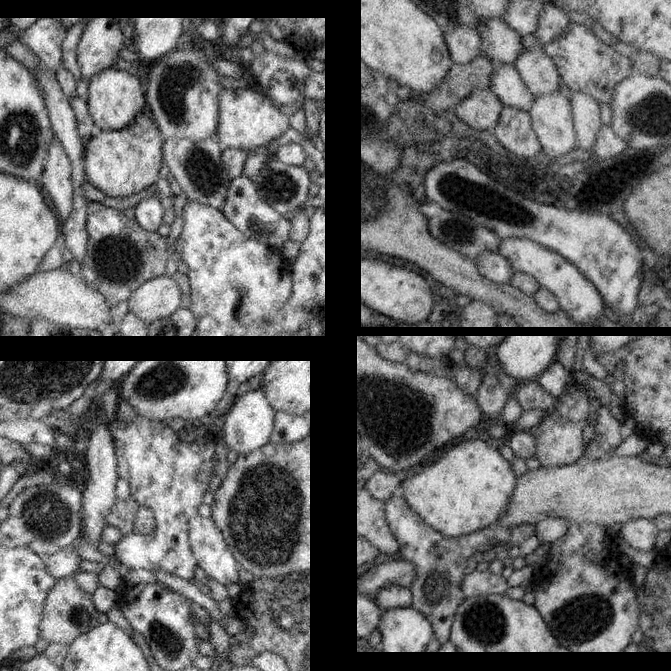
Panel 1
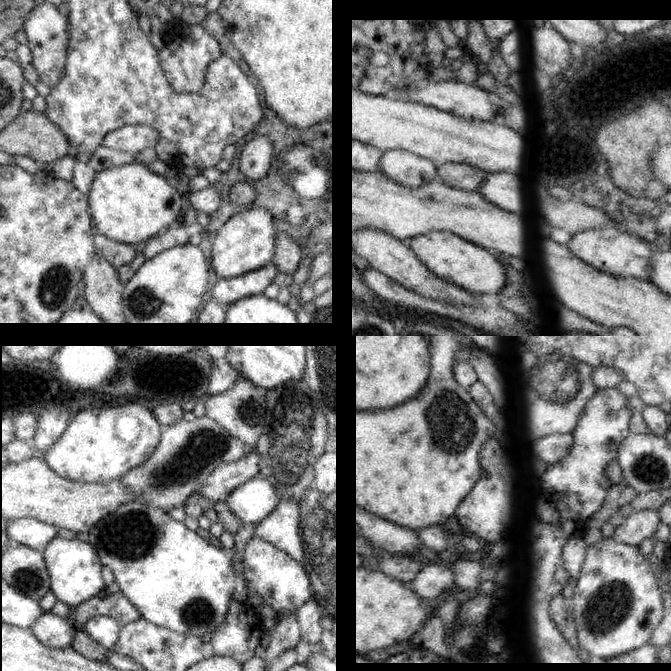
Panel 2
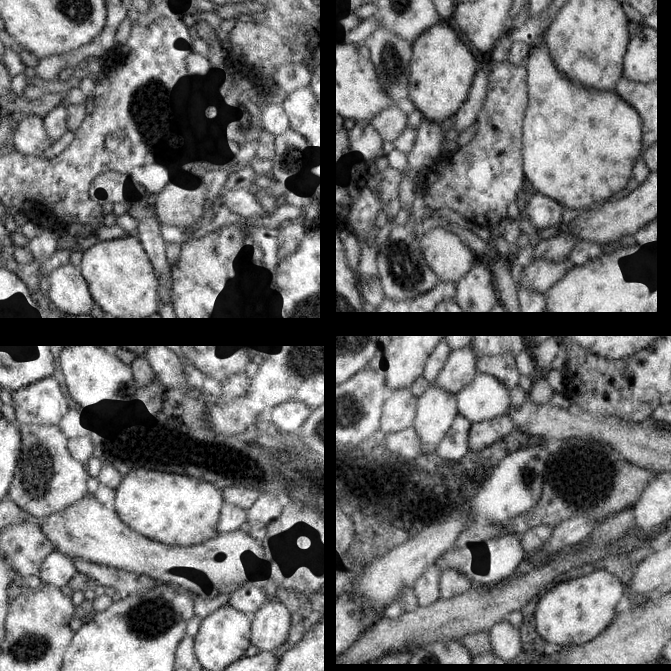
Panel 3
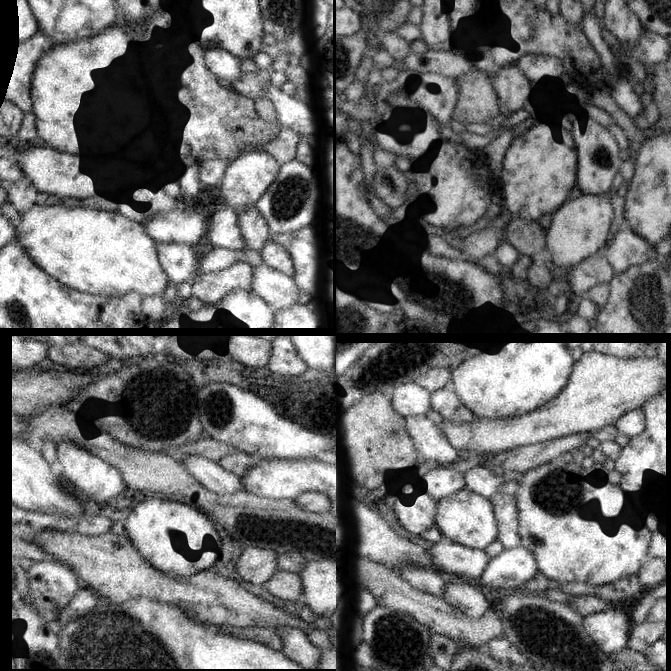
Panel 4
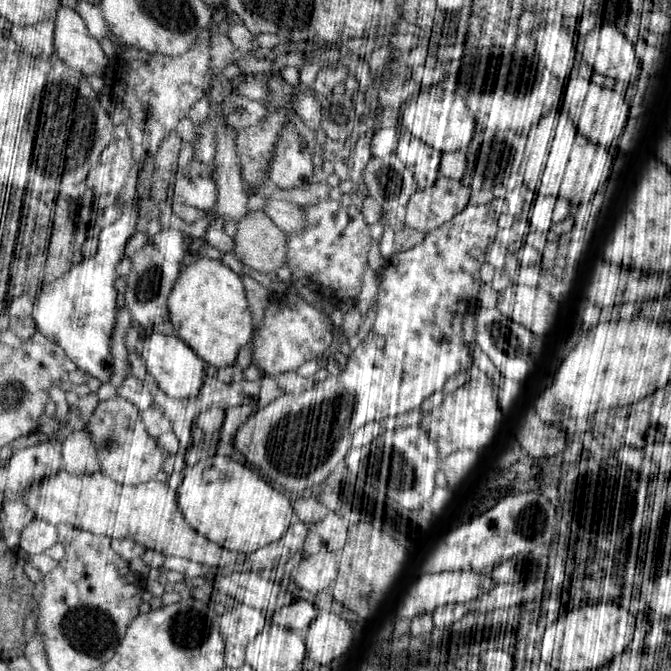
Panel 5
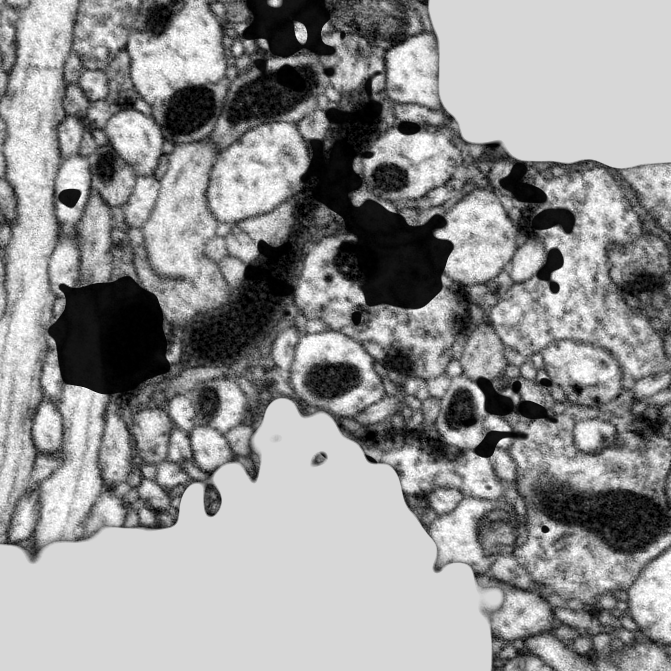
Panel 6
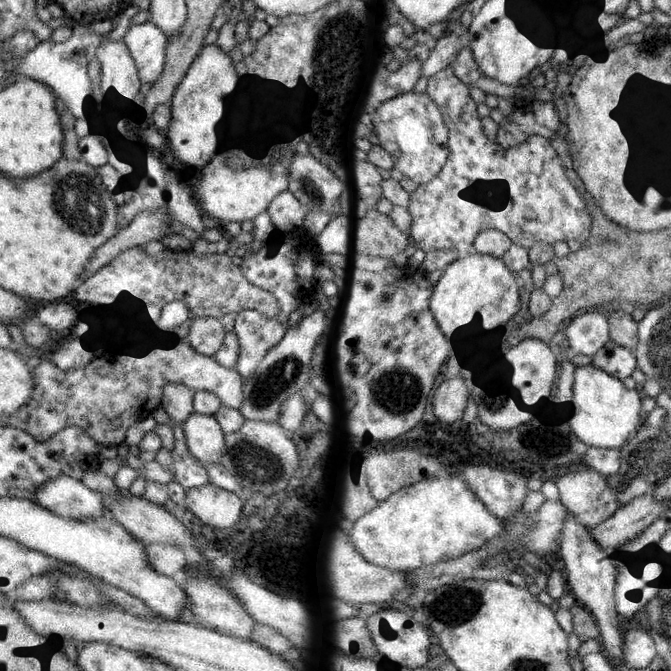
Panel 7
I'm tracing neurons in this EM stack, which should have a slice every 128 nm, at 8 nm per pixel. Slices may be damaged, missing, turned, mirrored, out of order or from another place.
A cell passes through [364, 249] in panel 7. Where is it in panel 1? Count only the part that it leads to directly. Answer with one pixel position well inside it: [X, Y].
[69, 612]

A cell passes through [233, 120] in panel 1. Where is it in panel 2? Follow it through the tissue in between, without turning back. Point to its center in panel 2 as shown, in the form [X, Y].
[543, 402]

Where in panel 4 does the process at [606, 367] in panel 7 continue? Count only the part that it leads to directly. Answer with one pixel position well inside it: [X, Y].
[628, 249]

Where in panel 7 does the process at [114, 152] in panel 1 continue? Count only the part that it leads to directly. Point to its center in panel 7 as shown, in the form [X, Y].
[200, 110]

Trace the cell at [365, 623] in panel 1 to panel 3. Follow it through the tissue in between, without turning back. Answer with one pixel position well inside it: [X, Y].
[268, 628]

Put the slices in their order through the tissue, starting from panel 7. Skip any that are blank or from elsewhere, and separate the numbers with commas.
7, 6, 2, 3, 4, 5, 1

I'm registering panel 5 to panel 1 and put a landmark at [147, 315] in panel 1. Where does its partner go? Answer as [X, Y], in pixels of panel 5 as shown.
[526, 320]

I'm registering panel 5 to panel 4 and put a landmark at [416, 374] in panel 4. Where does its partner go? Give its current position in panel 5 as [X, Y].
[330, 502]

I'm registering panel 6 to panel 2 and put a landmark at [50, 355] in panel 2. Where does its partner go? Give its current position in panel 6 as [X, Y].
[317, 251]

